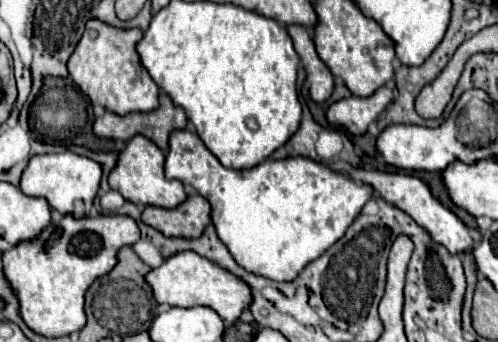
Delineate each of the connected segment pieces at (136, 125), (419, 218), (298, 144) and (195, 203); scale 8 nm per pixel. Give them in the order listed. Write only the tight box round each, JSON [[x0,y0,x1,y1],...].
[[93,92,187,152],[351,168,473,254],[273,110,321,158],[141,196,211,238]]

